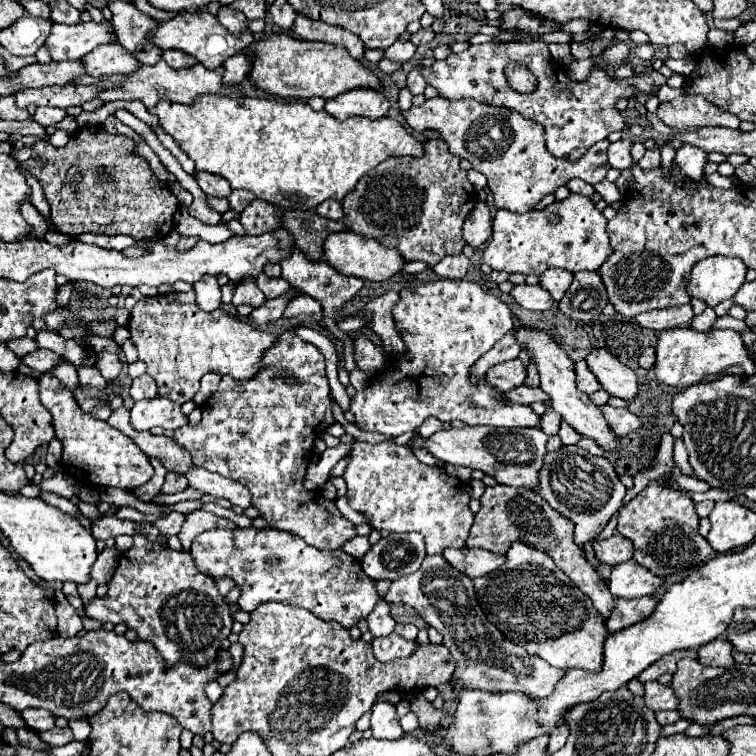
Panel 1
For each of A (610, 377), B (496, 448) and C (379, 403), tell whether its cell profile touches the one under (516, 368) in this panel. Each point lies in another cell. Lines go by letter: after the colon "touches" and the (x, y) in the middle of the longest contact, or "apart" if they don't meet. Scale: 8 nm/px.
A: apart
B: apart
C: touches (493, 385)

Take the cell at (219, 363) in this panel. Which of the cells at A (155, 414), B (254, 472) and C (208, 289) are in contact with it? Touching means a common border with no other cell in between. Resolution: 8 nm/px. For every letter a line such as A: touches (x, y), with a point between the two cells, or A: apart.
A: touches (170, 398)
B: touches (259, 368)
C: touches (199, 306)

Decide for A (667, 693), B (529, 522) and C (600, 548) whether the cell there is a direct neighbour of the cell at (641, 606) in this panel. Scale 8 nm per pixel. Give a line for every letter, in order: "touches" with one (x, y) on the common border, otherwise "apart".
A: apart
B: touches (612, 610)
C: apart

